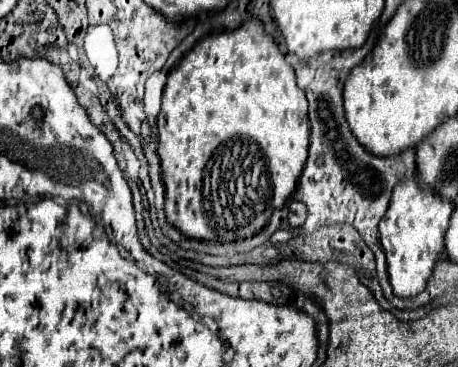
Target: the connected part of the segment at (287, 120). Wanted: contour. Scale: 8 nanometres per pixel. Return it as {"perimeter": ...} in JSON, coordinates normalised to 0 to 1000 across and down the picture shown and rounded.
{"perimeter":[[[537,57],[524,68],[515,84],[493,84],[480,95],[459,95],[445,101],[437,117],[424,123],[415,144],[402,150],[402,161],[384,177],[384,188],[367,204],[367,226],[358,237],[354,259],[354,324],[362,362],[354,368],[358,379],[345,384],[345,428],[349,428],[349,460],[354,460],[354,499],[362,515],[362,548],[358,548],[358,580],[362,602],[393,624],[410,651],[432,651],[432,657],[480,657],[480,662],[502,662],[520,651],[537,651],[572,629],[594,580],[603,569],[616,569],[629,553],[629,537],[651,504],[655,471],[664,460],[664,439],[672,428],[672,373],[677,373],[677,346],[672,346],[672,319],[668,319],[672,275],[664,248],[646,232],[646,204],[642,188],[624,172],[620,150],[603,128],[598,106],[576,90],[576,74],[568,57]]]}

